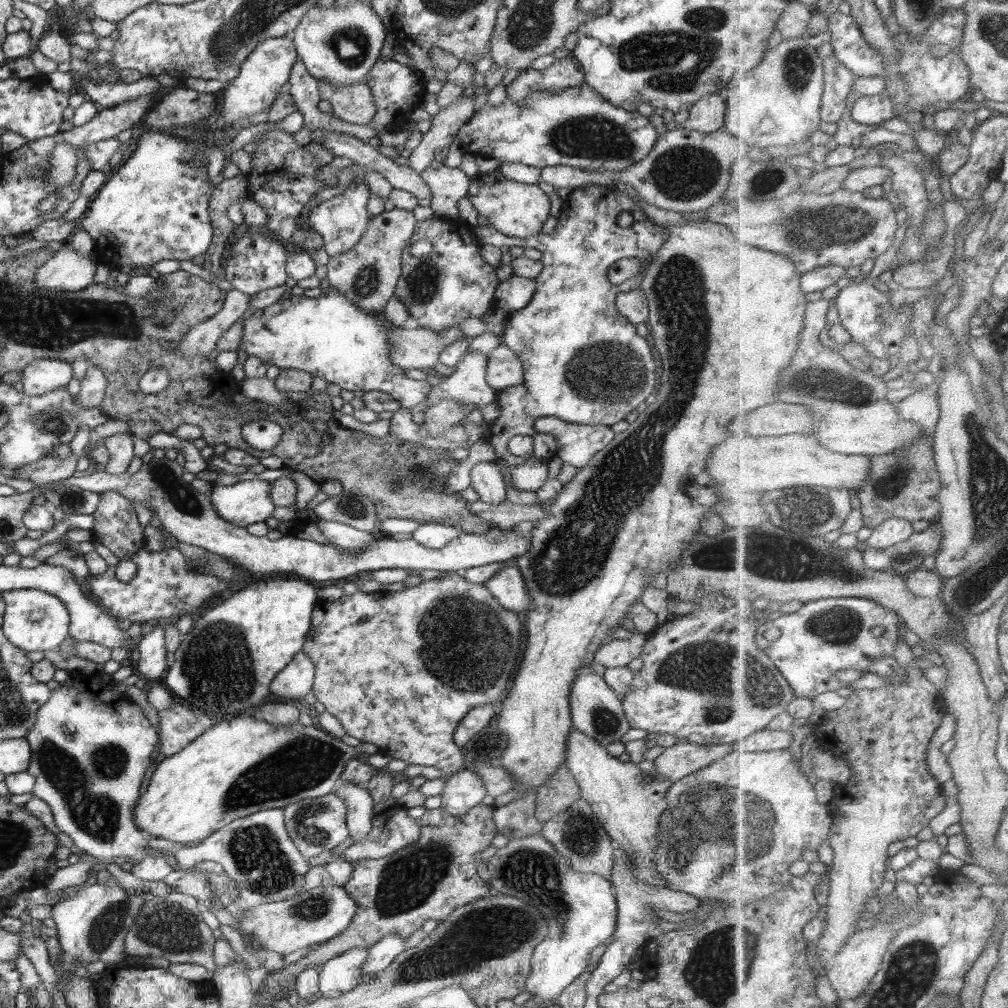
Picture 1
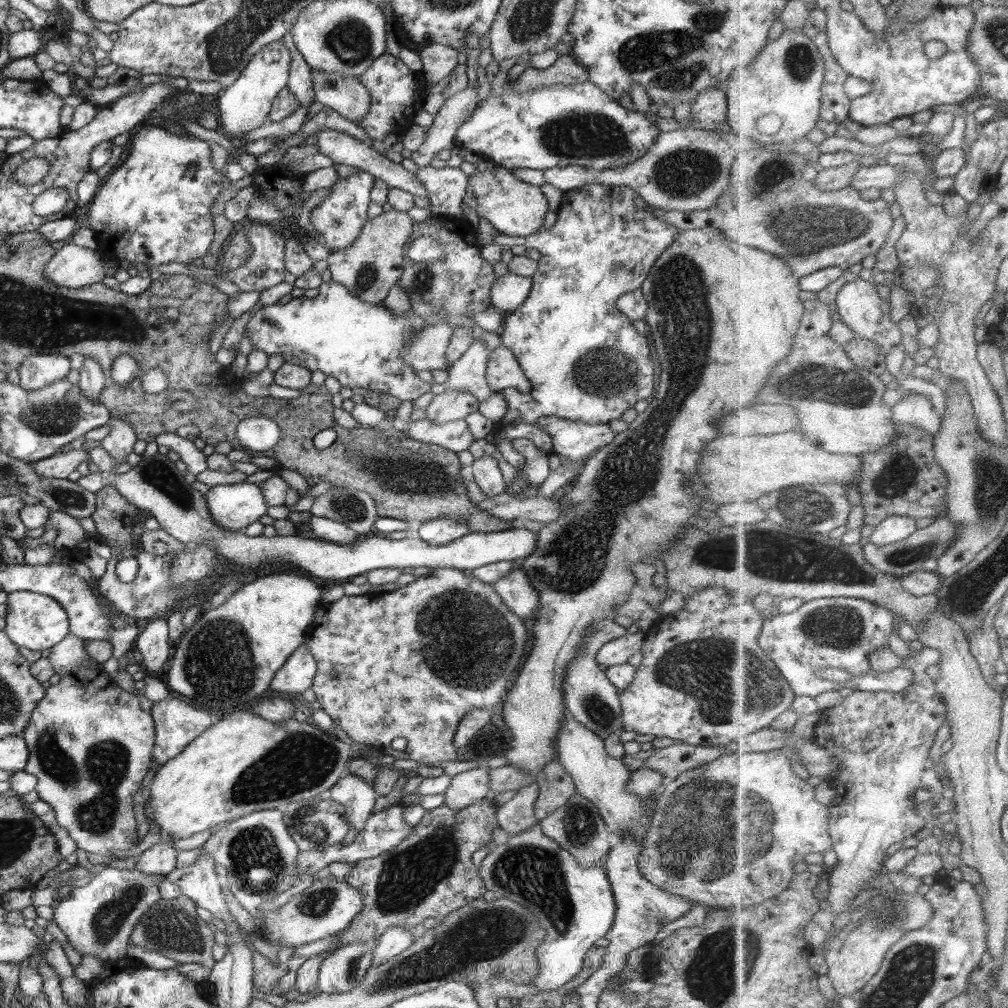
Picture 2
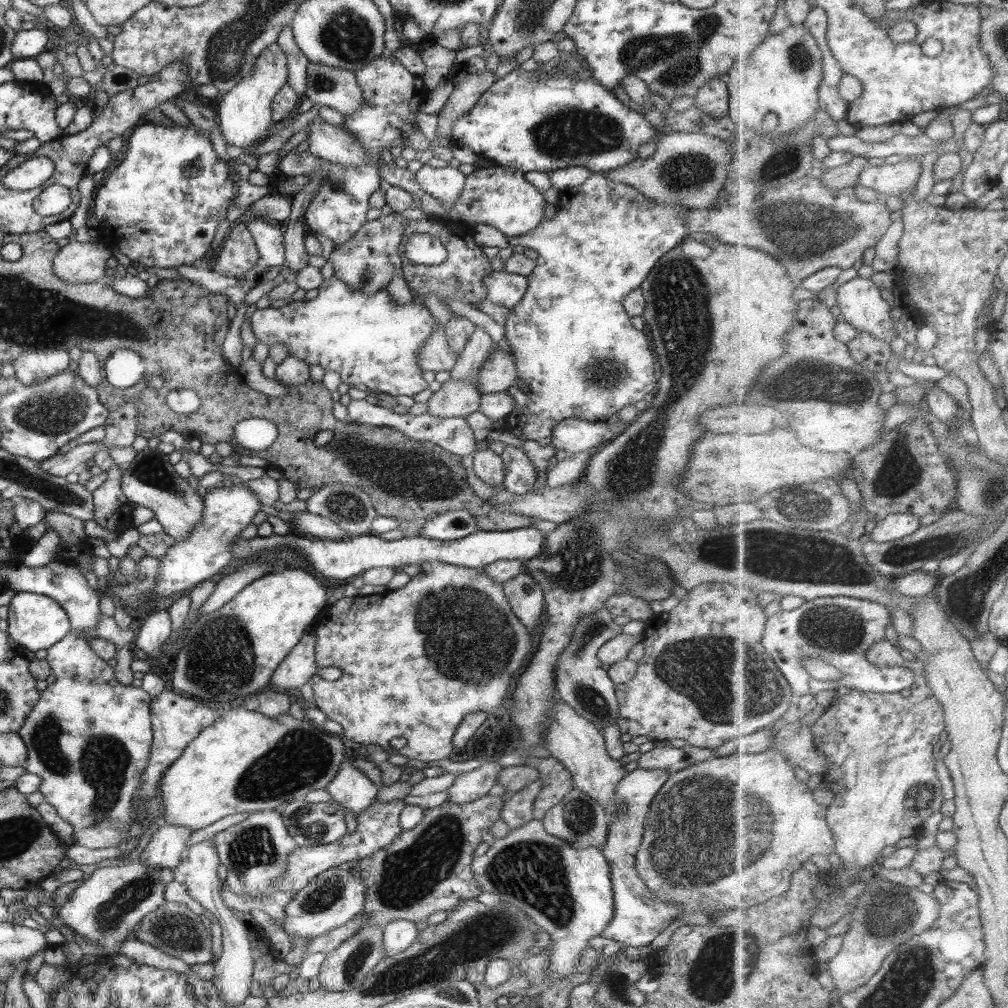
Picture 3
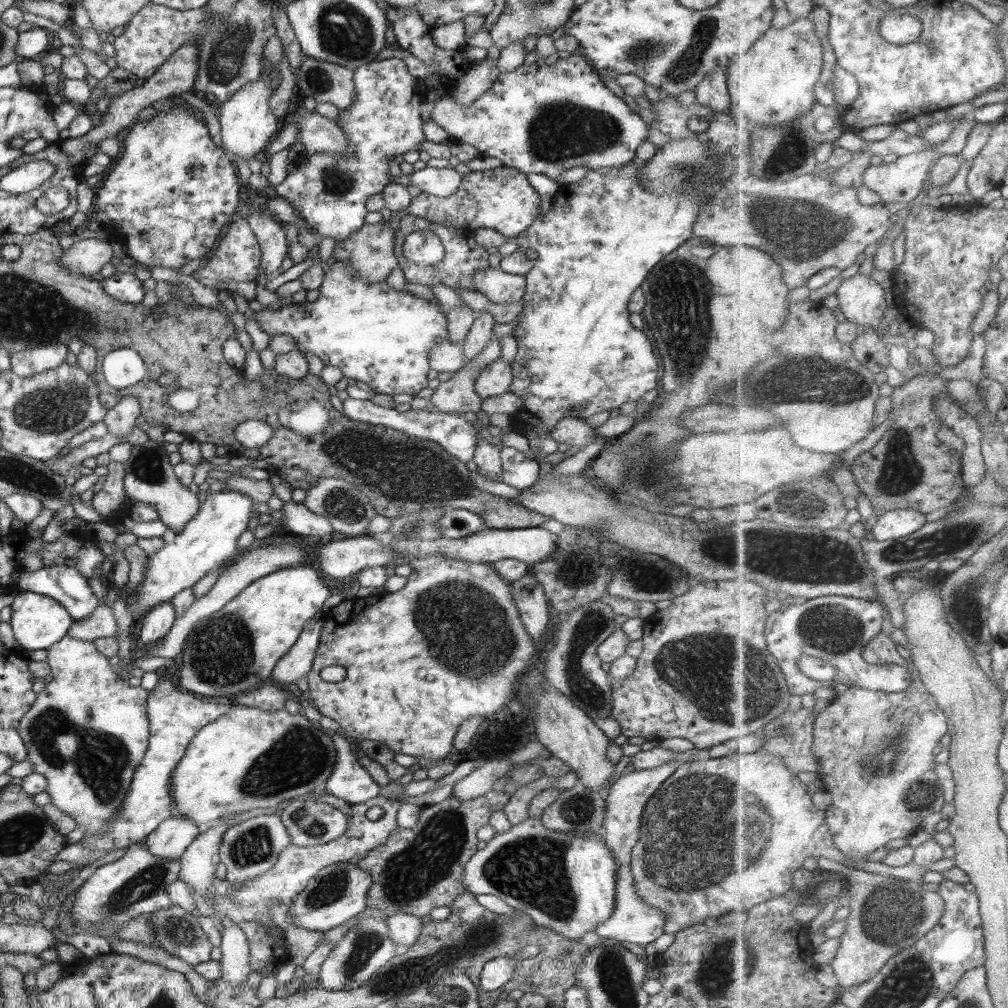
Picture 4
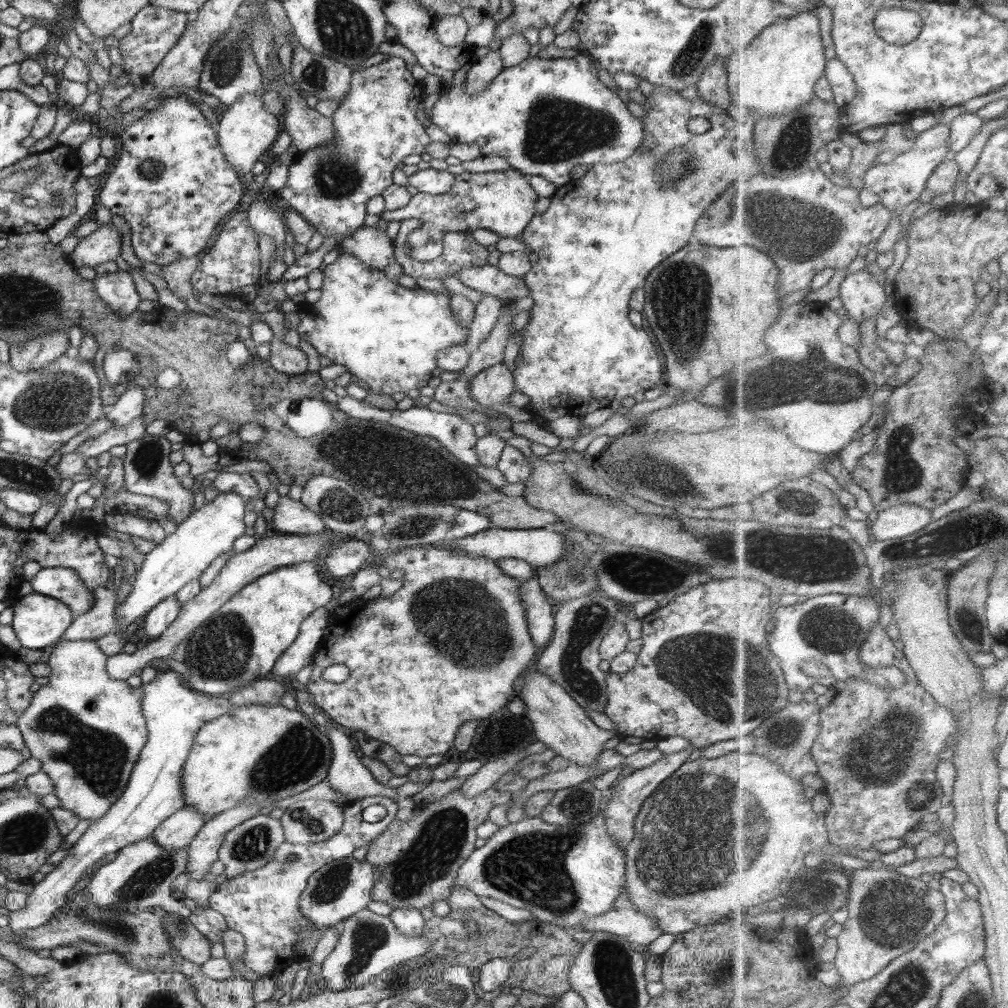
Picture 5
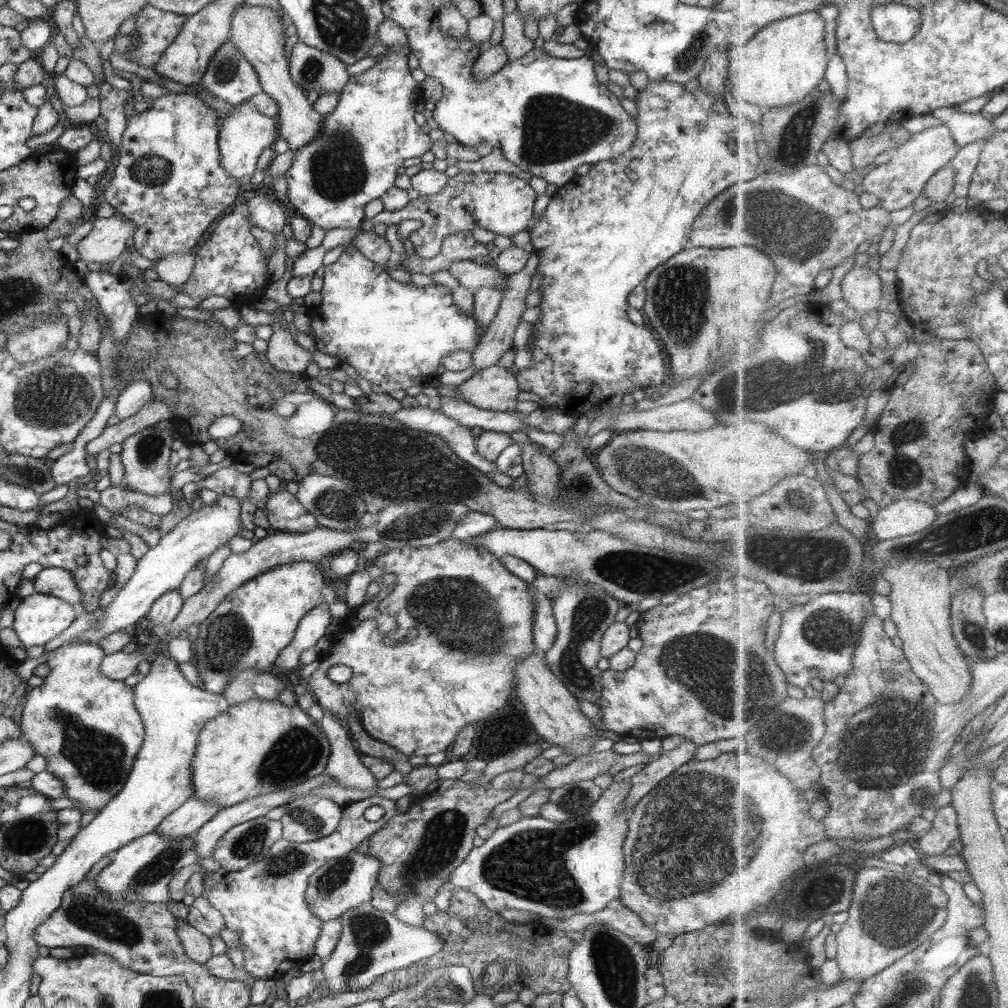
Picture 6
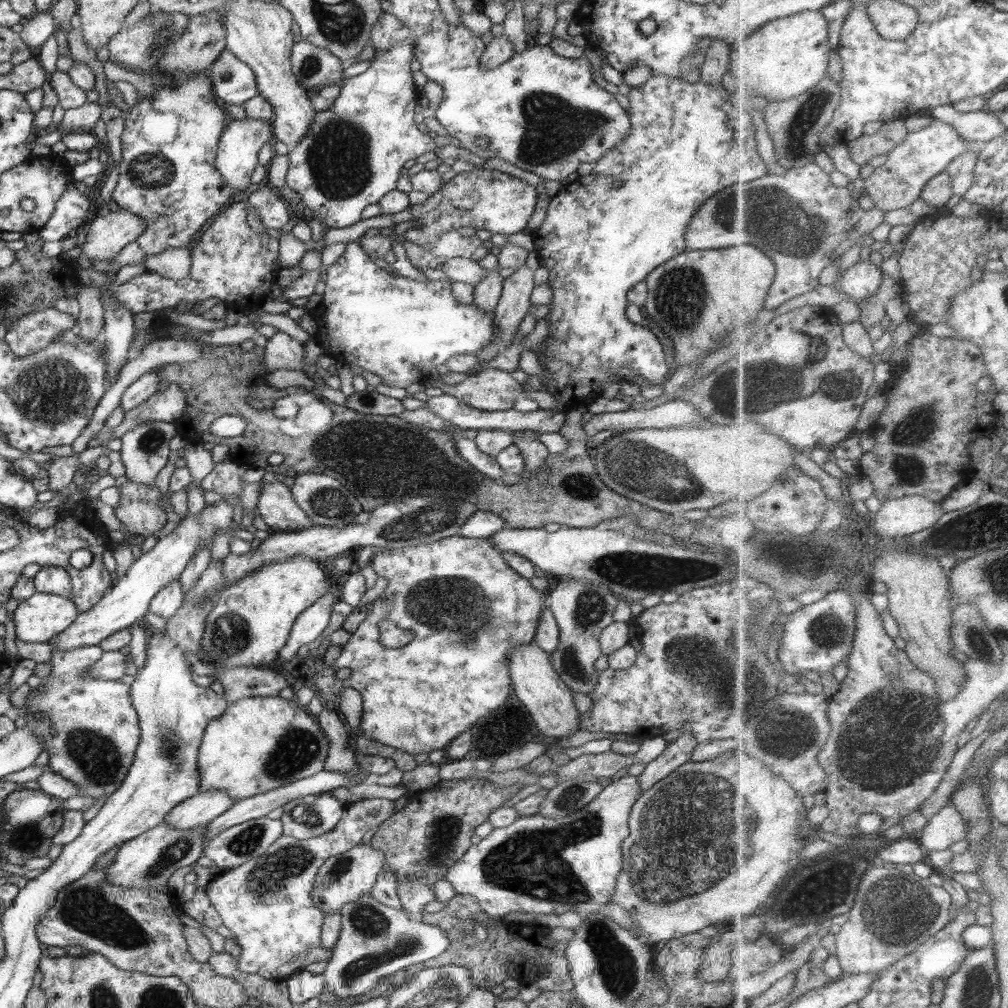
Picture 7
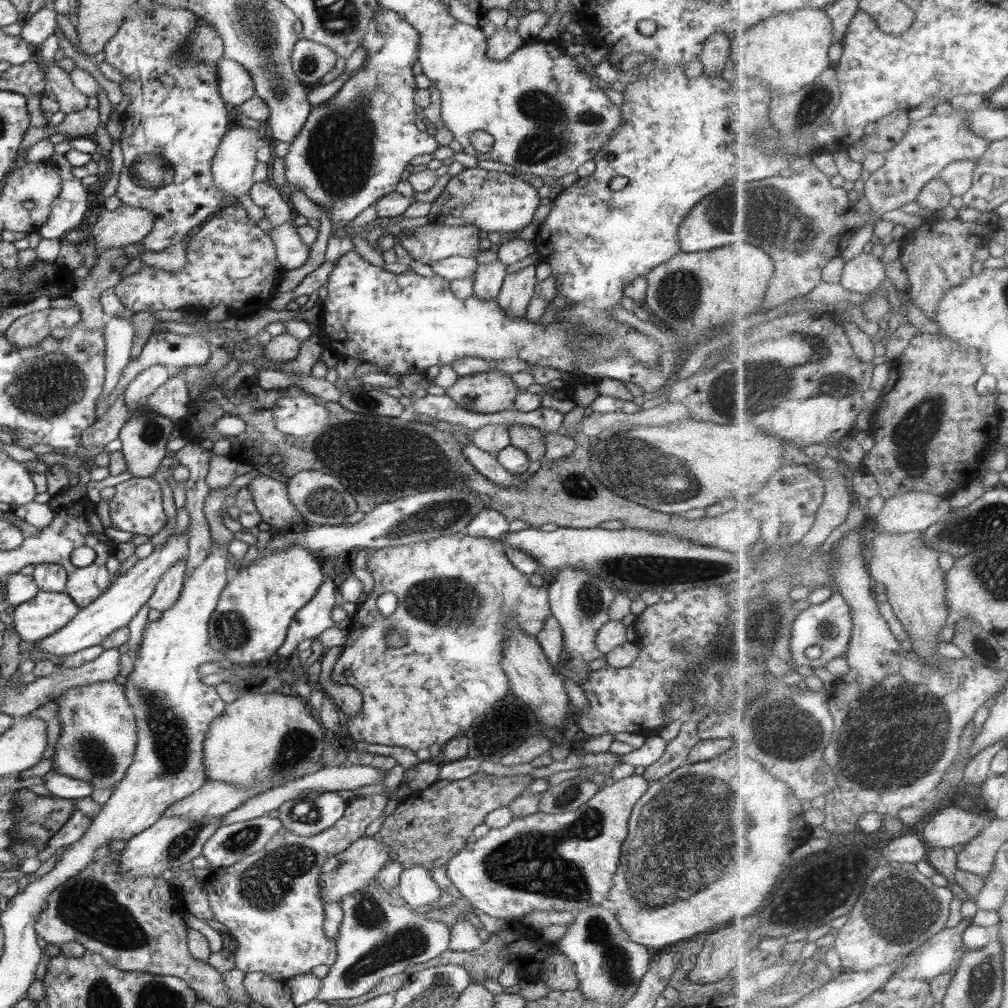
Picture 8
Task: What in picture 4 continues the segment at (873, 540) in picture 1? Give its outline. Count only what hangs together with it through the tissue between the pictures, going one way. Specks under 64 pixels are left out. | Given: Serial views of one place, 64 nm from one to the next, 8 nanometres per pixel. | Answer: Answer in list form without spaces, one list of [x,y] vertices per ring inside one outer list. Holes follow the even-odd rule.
[[[898,509],[879,516],[870,536],[878,541],[905,538],[919,532],[926,524],[926,514],[916,510]]]

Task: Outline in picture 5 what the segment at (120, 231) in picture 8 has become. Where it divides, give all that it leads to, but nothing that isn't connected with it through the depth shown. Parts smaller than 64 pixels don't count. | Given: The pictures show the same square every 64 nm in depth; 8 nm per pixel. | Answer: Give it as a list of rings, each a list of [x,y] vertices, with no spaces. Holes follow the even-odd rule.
[[[101,223],[94,233],[83,237],[77,243],[68,261],[76,269],[81,266],[94,268],[103,262],[116,260],[120,255],[122,235],[112,223]]]

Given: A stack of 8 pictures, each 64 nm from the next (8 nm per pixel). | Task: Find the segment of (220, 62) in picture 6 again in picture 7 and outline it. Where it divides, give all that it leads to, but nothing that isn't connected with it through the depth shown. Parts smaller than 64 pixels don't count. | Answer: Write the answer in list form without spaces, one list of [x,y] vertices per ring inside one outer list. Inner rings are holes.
[[[225,49],[208,72],[212,91],[222,103],[243,106],[258,95],[254,72],[248,64],[237,60],[230,50]]]

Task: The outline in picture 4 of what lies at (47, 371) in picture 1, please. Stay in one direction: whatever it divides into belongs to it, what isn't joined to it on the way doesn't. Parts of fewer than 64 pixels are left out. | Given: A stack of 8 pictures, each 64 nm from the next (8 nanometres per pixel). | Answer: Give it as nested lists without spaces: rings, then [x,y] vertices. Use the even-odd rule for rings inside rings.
[[[61,342],[25,348],[10,356],[11,371],[22,378],[28,378],[47,370],[56,370],[63,365],[63,362],[66,362],[68,349],[68,345]]]

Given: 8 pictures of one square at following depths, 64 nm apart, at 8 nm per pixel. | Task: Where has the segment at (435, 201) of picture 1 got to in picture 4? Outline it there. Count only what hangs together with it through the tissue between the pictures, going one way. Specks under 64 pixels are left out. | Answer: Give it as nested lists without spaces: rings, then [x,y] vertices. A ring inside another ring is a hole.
[[[426,166],[422,170],[412,172],[409,177],[411,184],[416,185],[422,192],[440,198],[452,196],[459,189],[463,179],[463,175],[450,166],[441,170]]]

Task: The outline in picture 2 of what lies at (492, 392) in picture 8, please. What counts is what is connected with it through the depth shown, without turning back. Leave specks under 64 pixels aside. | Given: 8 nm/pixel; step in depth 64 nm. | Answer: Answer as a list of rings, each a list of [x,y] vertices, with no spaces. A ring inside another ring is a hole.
[[[502,344],[490,353],[485,377],[495,391],[517,388],[527,393],[531,387],[516,355]]]

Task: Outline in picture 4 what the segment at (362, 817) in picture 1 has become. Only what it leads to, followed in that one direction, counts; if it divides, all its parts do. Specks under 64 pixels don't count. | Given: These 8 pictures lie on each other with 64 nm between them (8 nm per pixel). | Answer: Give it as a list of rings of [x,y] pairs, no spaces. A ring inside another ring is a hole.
[[[331,732],[331,738],[337,748],[337,761],[325,783],[325,790],[336,798],[342,798],[352,807],[380,795],[382,786],[370,777],[350,749],[348,738],[338,732]]]

